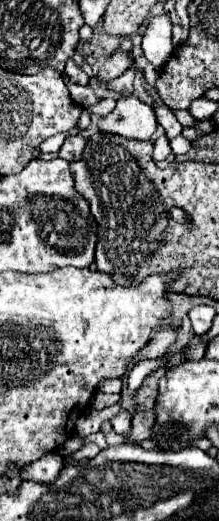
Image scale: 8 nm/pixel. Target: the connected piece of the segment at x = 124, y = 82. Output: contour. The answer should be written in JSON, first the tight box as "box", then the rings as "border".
{"box":[108,68,138,94],"border":[[[128,68],[120,78],[110,80],[110,84],[108,84],[108,86],[110,86],[110,88],[114,88],[114,90],[118,90],[118,92],[122,92],[122,94],[132,94],[132,80],[134,80],[136,72],[138,72],[138,70]]]}

